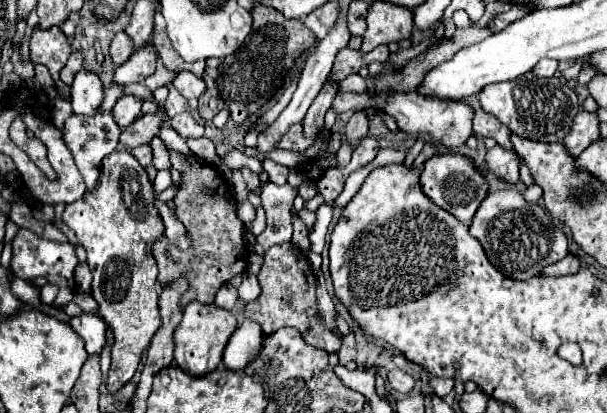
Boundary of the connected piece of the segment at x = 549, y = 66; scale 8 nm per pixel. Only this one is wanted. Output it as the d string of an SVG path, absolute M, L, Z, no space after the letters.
M543 60L543 62L537 62L535 70L533 70L533 76L537 78L549 78L557 72L557 62L555 60Z

